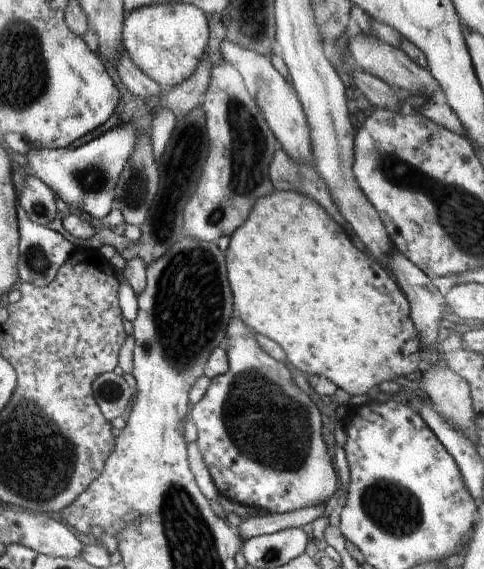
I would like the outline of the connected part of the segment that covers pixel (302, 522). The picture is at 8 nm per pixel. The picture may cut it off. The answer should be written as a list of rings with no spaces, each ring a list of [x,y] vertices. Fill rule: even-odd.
[[[328,505],[311,506],[311,508],[302,508],[286,513],[271,513],[260,517],[249,517],[244,519],[239,528],[239,534],[243,542],[256,536],[279,532],[283,528],[302,527],[313,522],[316,518],[323,515]]]

